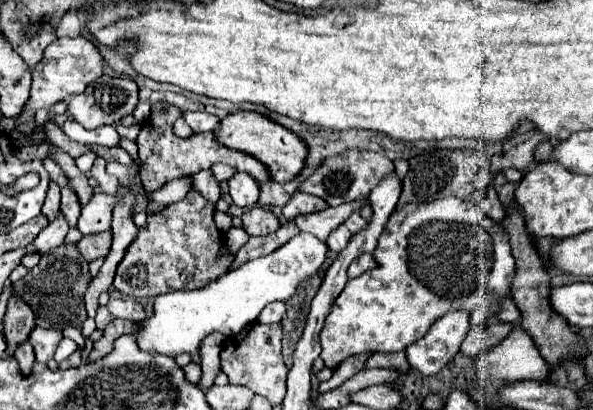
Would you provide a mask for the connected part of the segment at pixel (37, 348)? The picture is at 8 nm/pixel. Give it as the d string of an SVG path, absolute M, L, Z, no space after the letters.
M35 327L29 335L29 343L33 345L35 357L39 363L47 363L49 359L53 359L53 353L61 341L61 329L41 329Z

